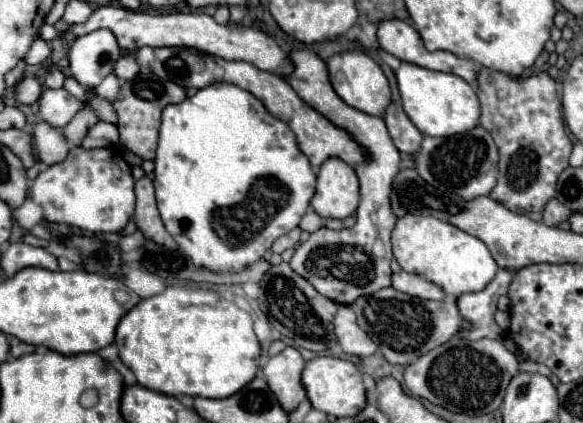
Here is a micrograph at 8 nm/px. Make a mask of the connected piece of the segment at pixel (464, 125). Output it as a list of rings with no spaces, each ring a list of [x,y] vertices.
[[[402,63],[396,71],[398,89],[402,97],[402,105],[410,121],[430,137],[450,137],[458,133],[466,133],[478,125],[480,119],[480,101],[470,83],[454,73],[430,71],[414,63]]]

